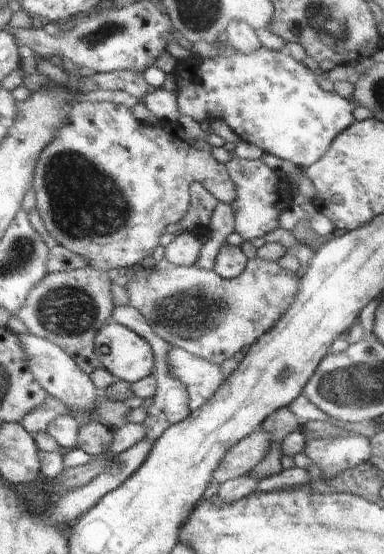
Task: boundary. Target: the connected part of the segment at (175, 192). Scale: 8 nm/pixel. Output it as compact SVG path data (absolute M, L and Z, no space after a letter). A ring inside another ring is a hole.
M105 101L76 102L65 116L67 122L59 129L56 137L41 151L33 173L33 189L36 195L35 211L38 211L48 233L54 237L56 243L87 259L88 266L92 266L94 269L108 271L109 269L138 267L137 263L140 259L150 257L154 248L159 245L160 236L166 233L166 227L172 223L180 223L181 219L188 213L191 203L189 187L192 182L200 182L219 202L231 204L237 198L235 185L230 179L226 166L218 162L210 152L212 146L204 138L200 139L188 135L179 121L163 120L153 126L137 120L132 114L132 110L125 105Z

